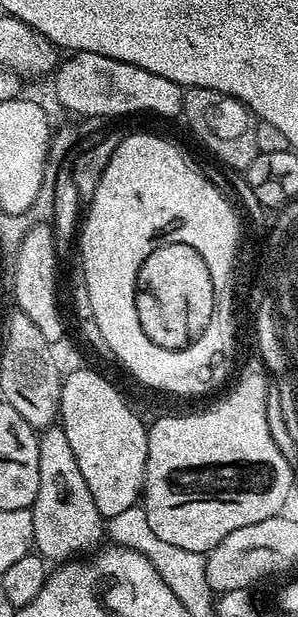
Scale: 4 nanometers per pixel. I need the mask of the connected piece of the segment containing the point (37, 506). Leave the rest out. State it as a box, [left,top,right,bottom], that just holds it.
[30,427,105,563]

